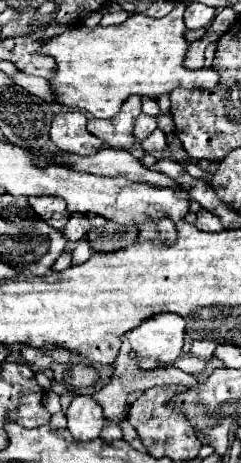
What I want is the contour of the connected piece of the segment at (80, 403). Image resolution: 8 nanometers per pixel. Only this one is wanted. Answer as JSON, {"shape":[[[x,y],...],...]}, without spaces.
{"shape":[[[76,396],[66,412],[68,430],[78,440],[94,440],[100,436],[104,416],[100,404],[90,396]]]}

